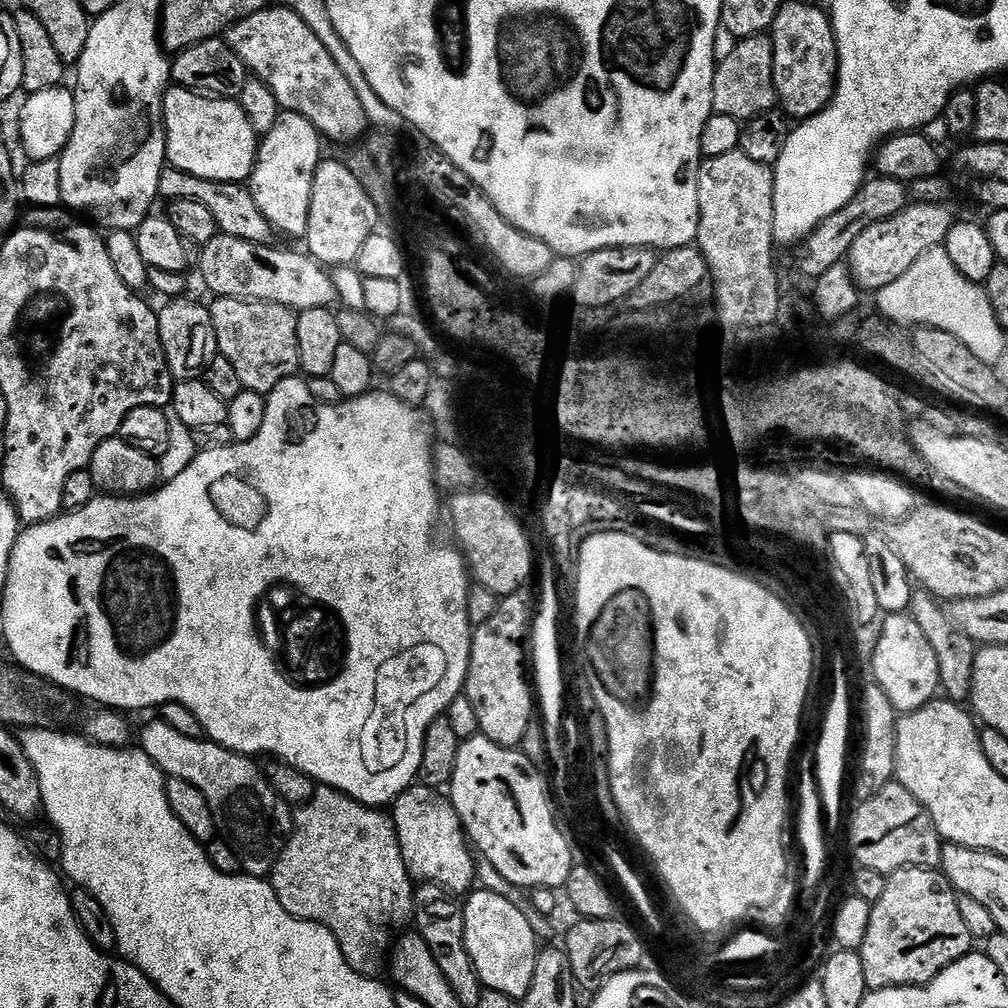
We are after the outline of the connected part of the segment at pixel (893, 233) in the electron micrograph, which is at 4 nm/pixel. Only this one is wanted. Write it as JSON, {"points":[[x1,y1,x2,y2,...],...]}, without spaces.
{"points":[[913,203,894,218,874,222,874,226,862,230,862,234,858,234,858,242,854,242,846,257,857,288,865,293,879,294,886,286,890,286,890,282,898,282,898,278,902,278,902,274,906,274,906,270,910,270,910,266,922,258,922,254,943,245,952,223,954,215,948,206]]}

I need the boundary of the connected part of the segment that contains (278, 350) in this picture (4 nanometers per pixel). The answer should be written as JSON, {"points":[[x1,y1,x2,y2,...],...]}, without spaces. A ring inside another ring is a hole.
{"points":[[216,298,211,301,212,334,219,355,234,366,241,389,269,393,289,378,297,375,298,358,297,313,286,306,257,300,230,300]]}

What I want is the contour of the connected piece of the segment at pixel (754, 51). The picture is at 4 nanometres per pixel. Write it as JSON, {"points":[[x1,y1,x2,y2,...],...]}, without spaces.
{"points":[[771,35,745,36,737,39,727,58,717,63,712,91,715,115,747,122,777,107,774,86,774,46]]}

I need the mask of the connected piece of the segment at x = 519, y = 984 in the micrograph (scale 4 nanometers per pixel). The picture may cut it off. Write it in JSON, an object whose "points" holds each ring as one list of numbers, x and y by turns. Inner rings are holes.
{"points":[[475,892,462,904,464,941,474,970,484,988,498,990,498,994,506,994,521,1001,526,990,530,990,530,978,534,978,538,955,536,932,528,921,529,913,524,913,514,901,507,900,496,892]]}

